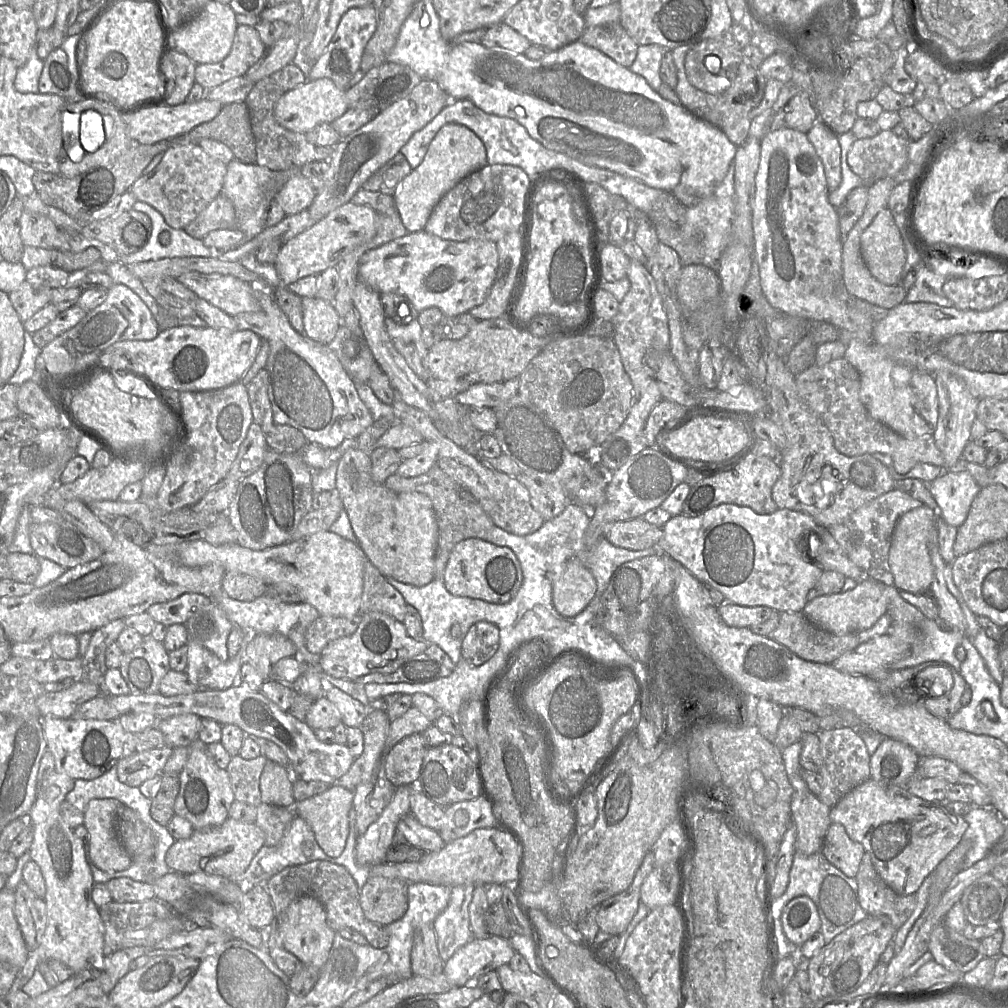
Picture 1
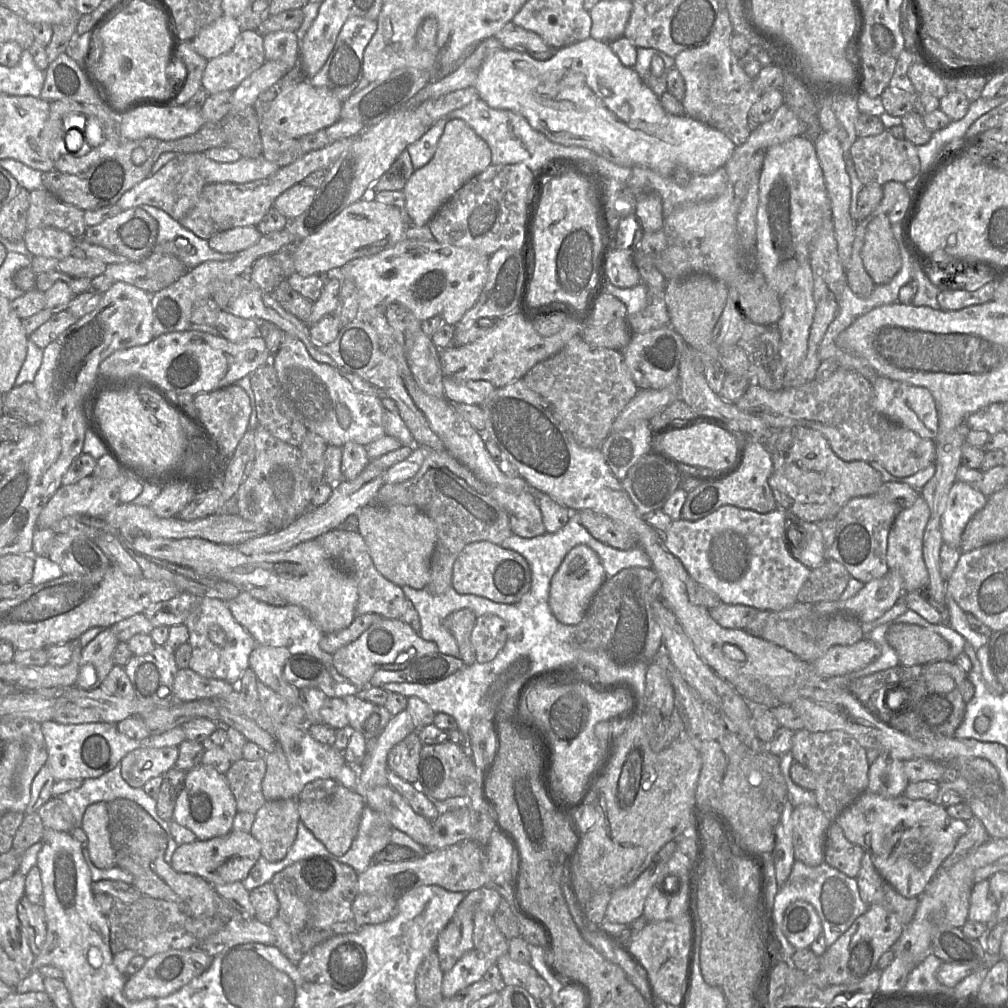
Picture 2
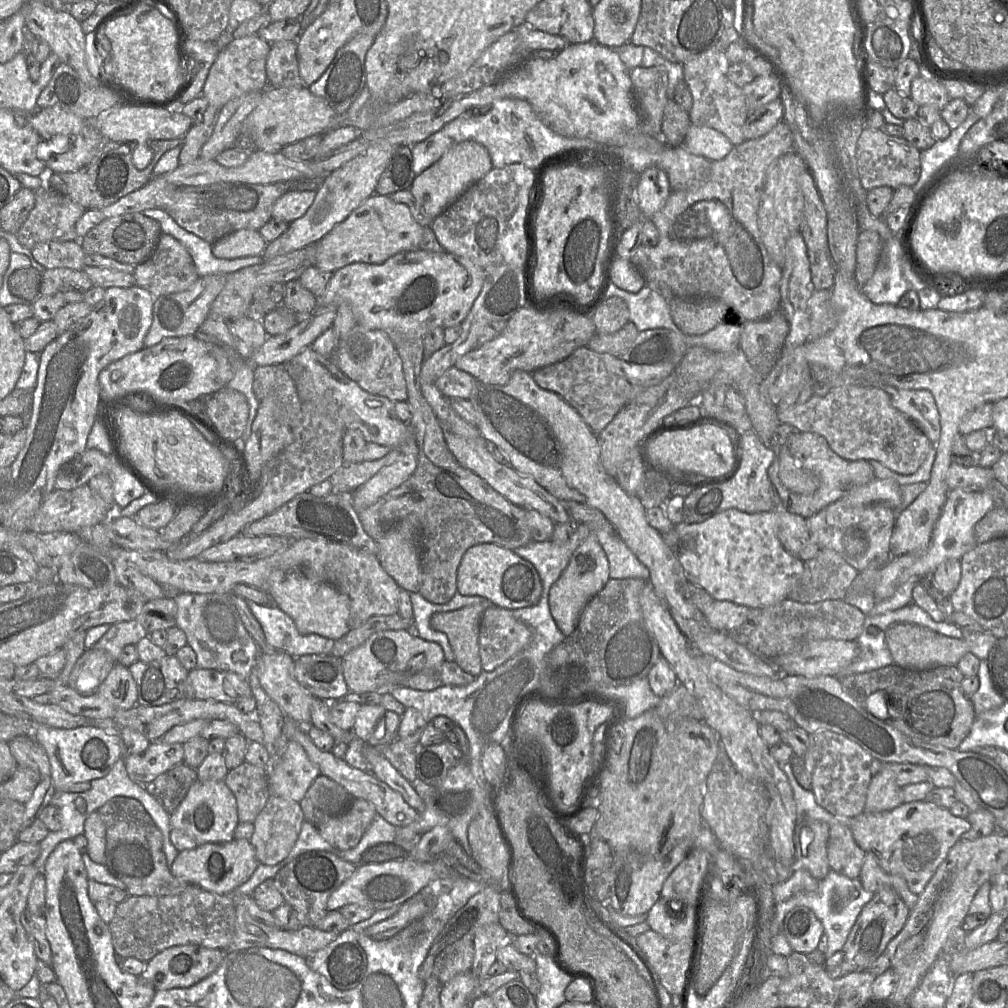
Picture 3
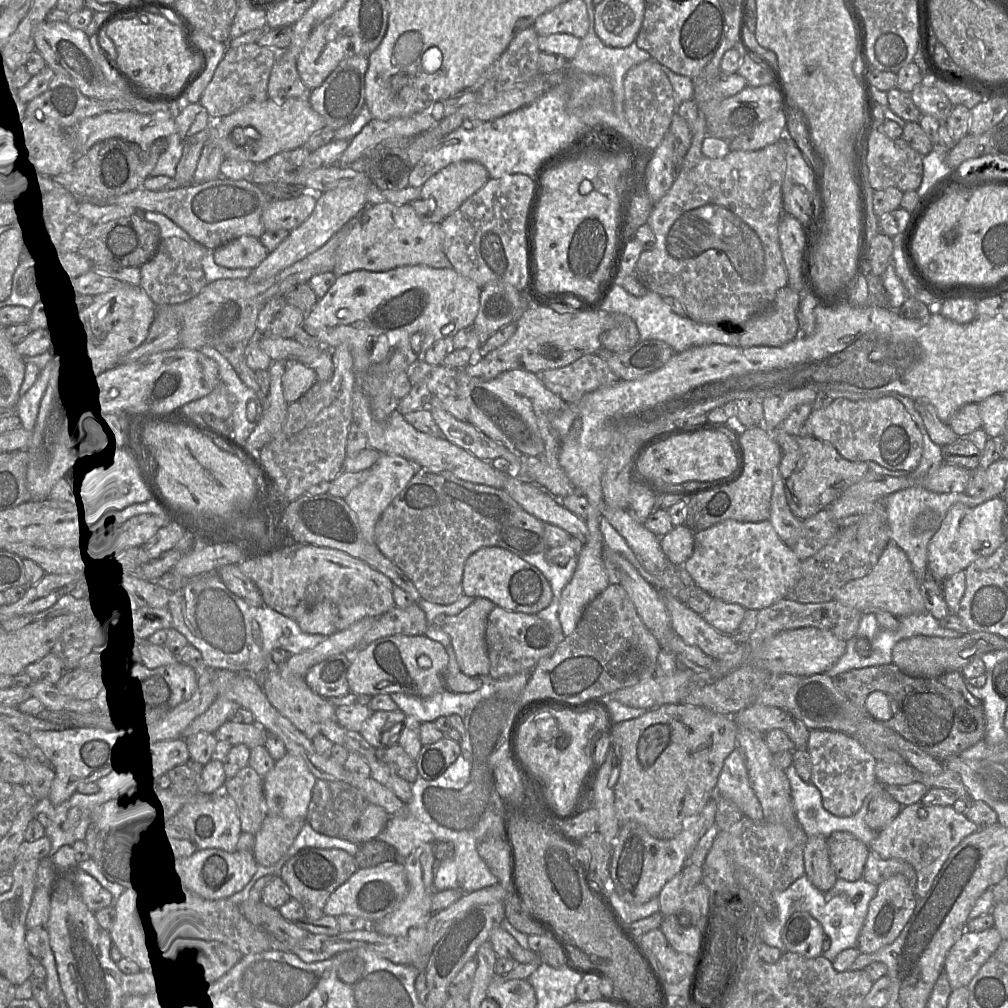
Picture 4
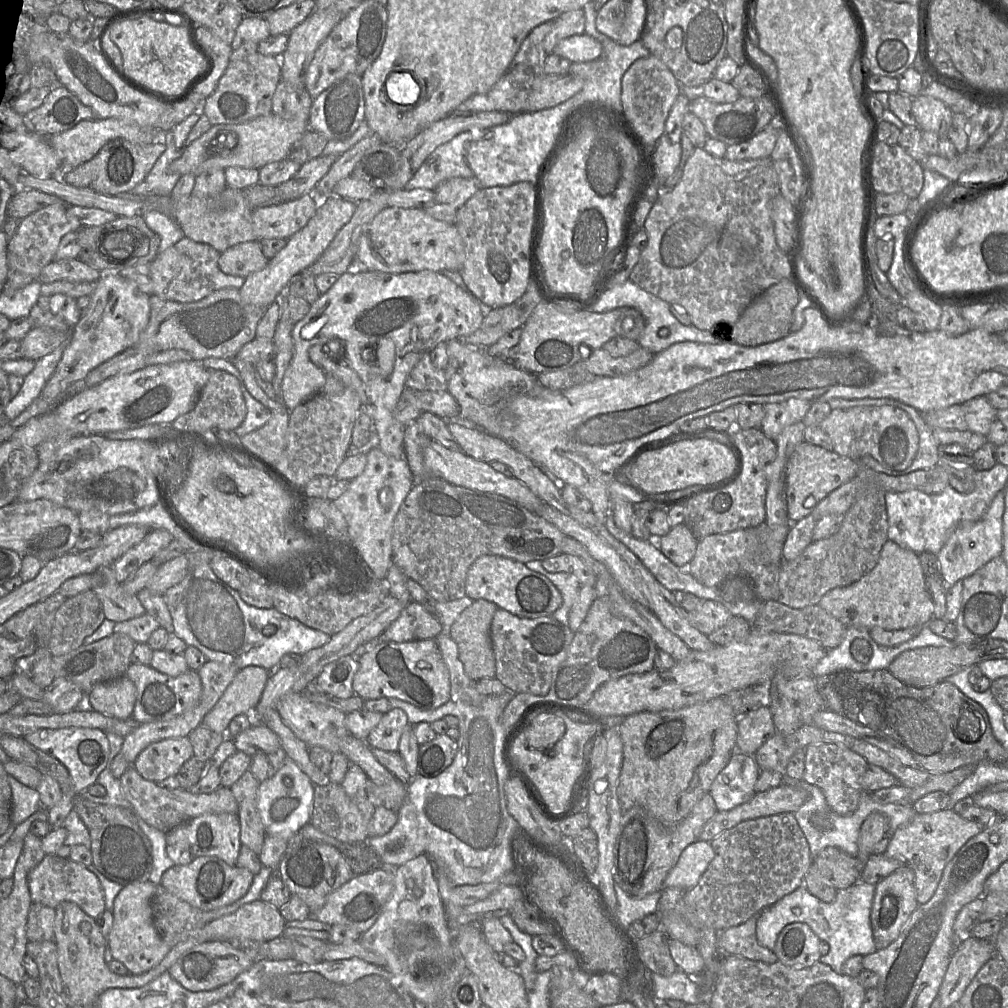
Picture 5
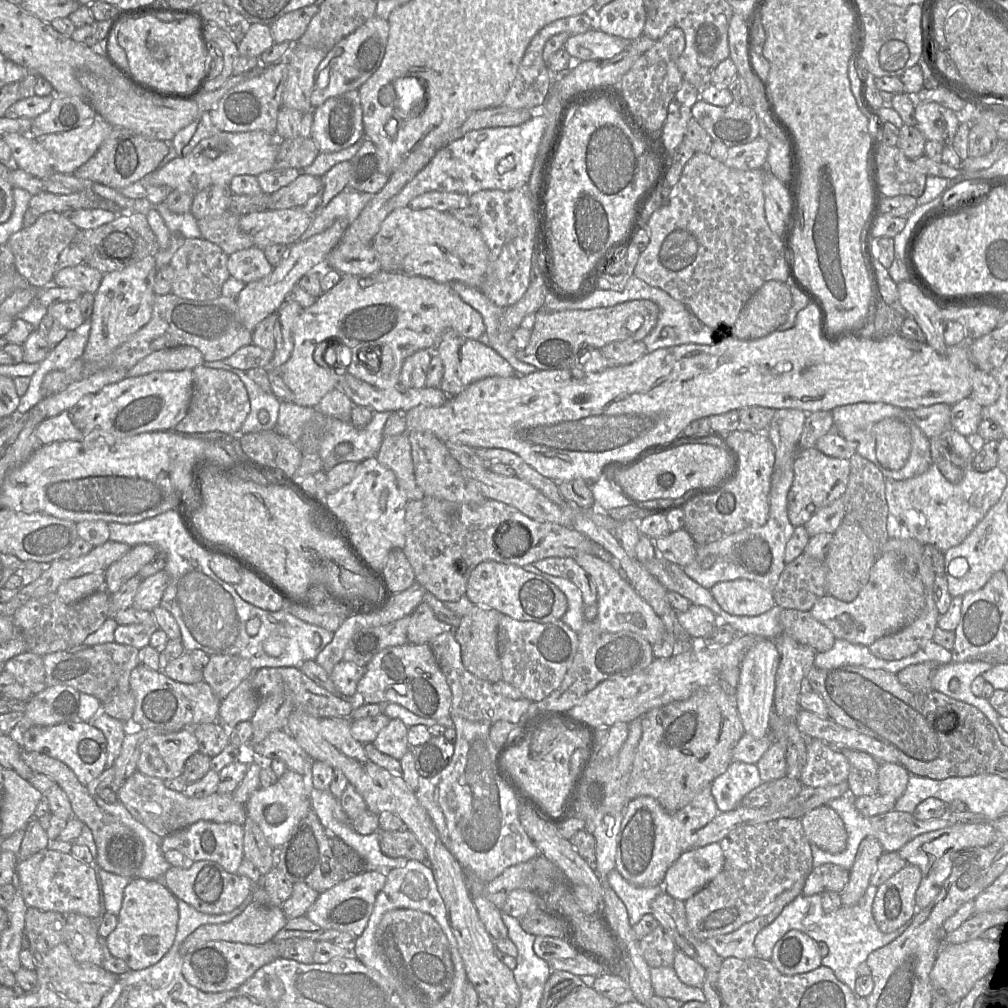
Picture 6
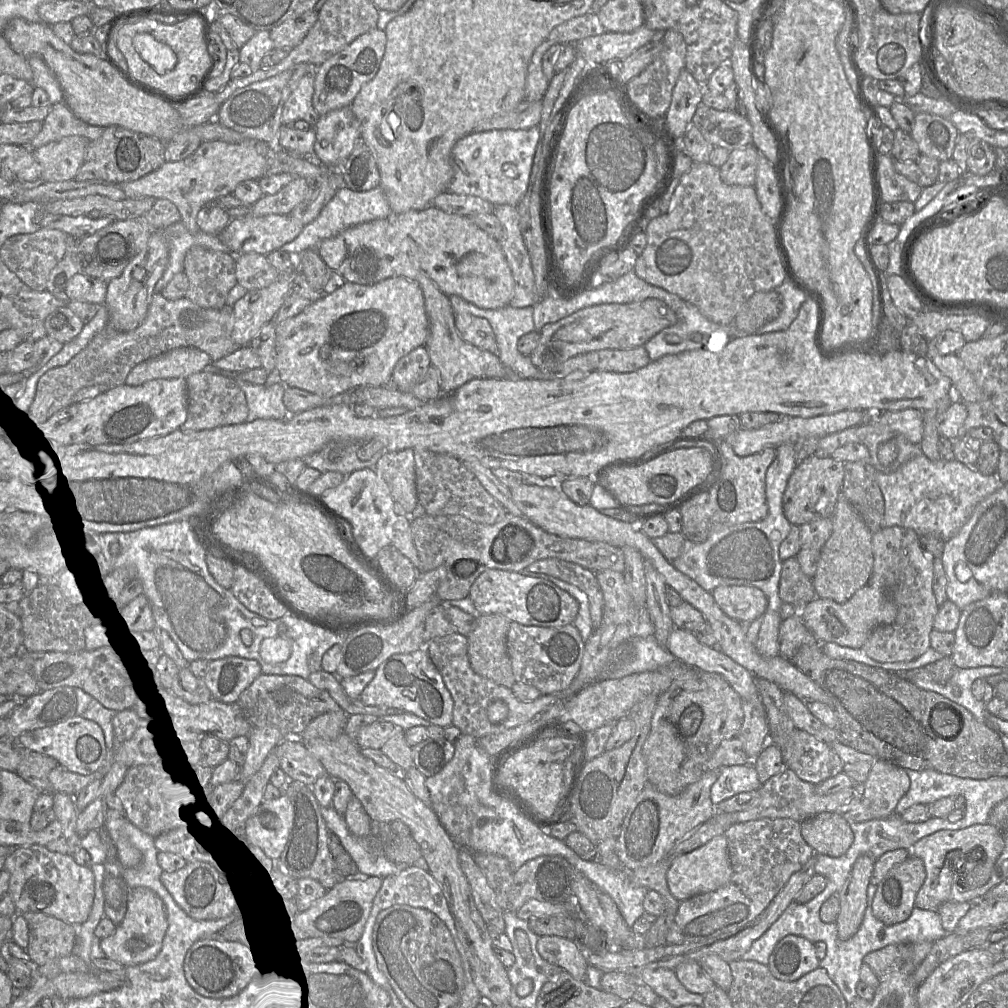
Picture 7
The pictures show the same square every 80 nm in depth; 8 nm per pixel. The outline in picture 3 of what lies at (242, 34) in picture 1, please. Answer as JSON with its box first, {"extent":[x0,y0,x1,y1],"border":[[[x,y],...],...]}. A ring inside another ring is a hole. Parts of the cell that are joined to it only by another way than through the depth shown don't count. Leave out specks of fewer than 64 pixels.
{"extent":[202,34,271,108],"border":[[[257,34],[234,39],[220,50],[210,68],[202,94],[209,104],[222,108],[228,101],[250,92],[264,91],[268,88],[266,61],[271,44]]]}

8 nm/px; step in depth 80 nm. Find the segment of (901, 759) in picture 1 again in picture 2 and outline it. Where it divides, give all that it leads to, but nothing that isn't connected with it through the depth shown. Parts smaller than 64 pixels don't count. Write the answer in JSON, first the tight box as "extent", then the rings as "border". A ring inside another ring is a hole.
{"extent":[867,754,909,797],"border":[[[879,754],[870,765],[867,790],[884,797],[897,797],[905,793],[909,780],[904,772],[904,761]]]}

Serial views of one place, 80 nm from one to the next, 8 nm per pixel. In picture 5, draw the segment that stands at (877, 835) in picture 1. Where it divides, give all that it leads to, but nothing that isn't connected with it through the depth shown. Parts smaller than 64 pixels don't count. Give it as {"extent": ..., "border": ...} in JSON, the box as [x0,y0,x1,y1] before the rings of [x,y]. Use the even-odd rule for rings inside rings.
{"extent":[884,807,984,904],"border":[[[948,807],[933,813],[916,813],[906,825],[898,828],[888,840],[884,854],[902,860],[915,873],[916,898],[919,904],[928,902],[934,895],[943,870],[951,860],[951,855],[958,851],[969,839],[982,832],[984,826],[965,820]]]}

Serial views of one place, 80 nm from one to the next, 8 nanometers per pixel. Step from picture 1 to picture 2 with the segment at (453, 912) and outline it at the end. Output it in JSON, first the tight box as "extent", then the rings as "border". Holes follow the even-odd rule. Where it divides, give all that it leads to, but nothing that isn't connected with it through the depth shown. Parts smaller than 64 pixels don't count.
{"extent":[436,907,474,973],"border":[[[457,907],[452,919],[438,935],[436,951],[443,973],[451,970],[462,956],[474,949],[473,915],[471,908]]]}

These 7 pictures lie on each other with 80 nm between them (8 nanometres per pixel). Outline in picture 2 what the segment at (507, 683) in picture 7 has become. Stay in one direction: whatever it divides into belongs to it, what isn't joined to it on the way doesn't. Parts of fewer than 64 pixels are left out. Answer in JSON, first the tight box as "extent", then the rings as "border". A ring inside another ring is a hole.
{"extent":[443,609,476,665],"border":[[[461,609],[451,613],[443,620],[444,627],[456,640],[459,658],[464,665],[472,665],[476,662],[475,651],[470,640],[476,619],[470,609]]]}

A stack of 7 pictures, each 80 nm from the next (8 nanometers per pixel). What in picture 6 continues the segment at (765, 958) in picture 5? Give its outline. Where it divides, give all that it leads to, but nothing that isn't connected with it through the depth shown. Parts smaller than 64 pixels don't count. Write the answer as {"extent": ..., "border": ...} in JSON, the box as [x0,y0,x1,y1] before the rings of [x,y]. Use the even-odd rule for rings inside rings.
{"extent":[705,877,806,959],"border":[[[801,877],[791,888],[777,896],[769,906],[763,909],[759,916],[752,921],[743,924],[737,930],[728,934],[708,938],[705,941],[723,959],[728,957],[739,959],[758,957],[754,945],[756,935],[763,928],[771,924],[786,905],[802,894],[805,881],[806,877]]]}

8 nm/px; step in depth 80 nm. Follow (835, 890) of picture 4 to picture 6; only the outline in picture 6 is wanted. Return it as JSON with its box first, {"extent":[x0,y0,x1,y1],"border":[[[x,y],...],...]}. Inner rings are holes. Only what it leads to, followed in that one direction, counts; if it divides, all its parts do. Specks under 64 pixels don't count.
{"extent":[754,885,908,992],"border":[[[869,885],[864,897],[854,906],[842,905],[837,910],[827,913],[822,907],[821,894],[804,896],[800,894],[786,905],[779,916],[768,926],[763,928],[754,940],[758,957],[770,960],[777,941],[790,930],[799,930],[816,942],[823,941],[828,946],[828,954],[821,959],[821,965],[829,967],[838,980],[845,983],[855,992],[858,966],[866,962],[873,951],[889,944],[899,937],[907,928],[908,923],[891,933],[883,933],[877,926],[872,914],[872,905],[877,887]]]}

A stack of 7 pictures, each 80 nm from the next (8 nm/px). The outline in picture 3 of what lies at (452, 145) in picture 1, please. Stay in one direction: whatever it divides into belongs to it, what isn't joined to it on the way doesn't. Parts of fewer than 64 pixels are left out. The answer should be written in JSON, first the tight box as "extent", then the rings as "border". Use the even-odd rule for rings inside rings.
{"extent":[410,140,492,219],"border":[[[472,140],[459,142],[448,149],[438,161],[415,176],[410,187],[415,205],[426,217],[435,219],[492,168],[490,155],[483,145]]]}

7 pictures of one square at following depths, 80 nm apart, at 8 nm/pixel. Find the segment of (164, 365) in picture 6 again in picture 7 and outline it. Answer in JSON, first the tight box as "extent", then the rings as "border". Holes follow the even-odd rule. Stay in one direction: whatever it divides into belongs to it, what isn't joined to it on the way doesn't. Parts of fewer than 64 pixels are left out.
{"extent":[125,348,209,386],"border":[[[176,348],[136,365],[127,375],[125,384],[139,386],[156,379],[188,378],[203,371],[209,363],[209,355],[198,348]]]}

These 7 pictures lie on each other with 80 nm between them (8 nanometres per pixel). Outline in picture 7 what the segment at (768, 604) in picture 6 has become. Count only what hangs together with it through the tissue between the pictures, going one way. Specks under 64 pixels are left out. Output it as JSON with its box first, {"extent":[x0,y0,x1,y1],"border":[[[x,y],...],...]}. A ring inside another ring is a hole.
{"extent":[711,586,767,623],"border":[[[718,586],[711,592],[719,608],[740,623],[751,623],[767,609],[765,594],[753,586]]]}

